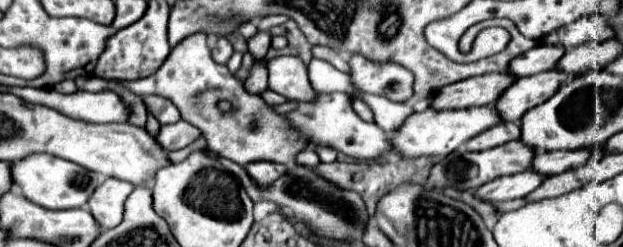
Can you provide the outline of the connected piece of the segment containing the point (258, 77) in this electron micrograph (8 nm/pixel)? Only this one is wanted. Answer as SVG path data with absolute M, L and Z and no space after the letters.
M265 61L253 63L251 75L243 87L247 93L253 93L253 95L261 95L267 89L267 65L265 65Z

